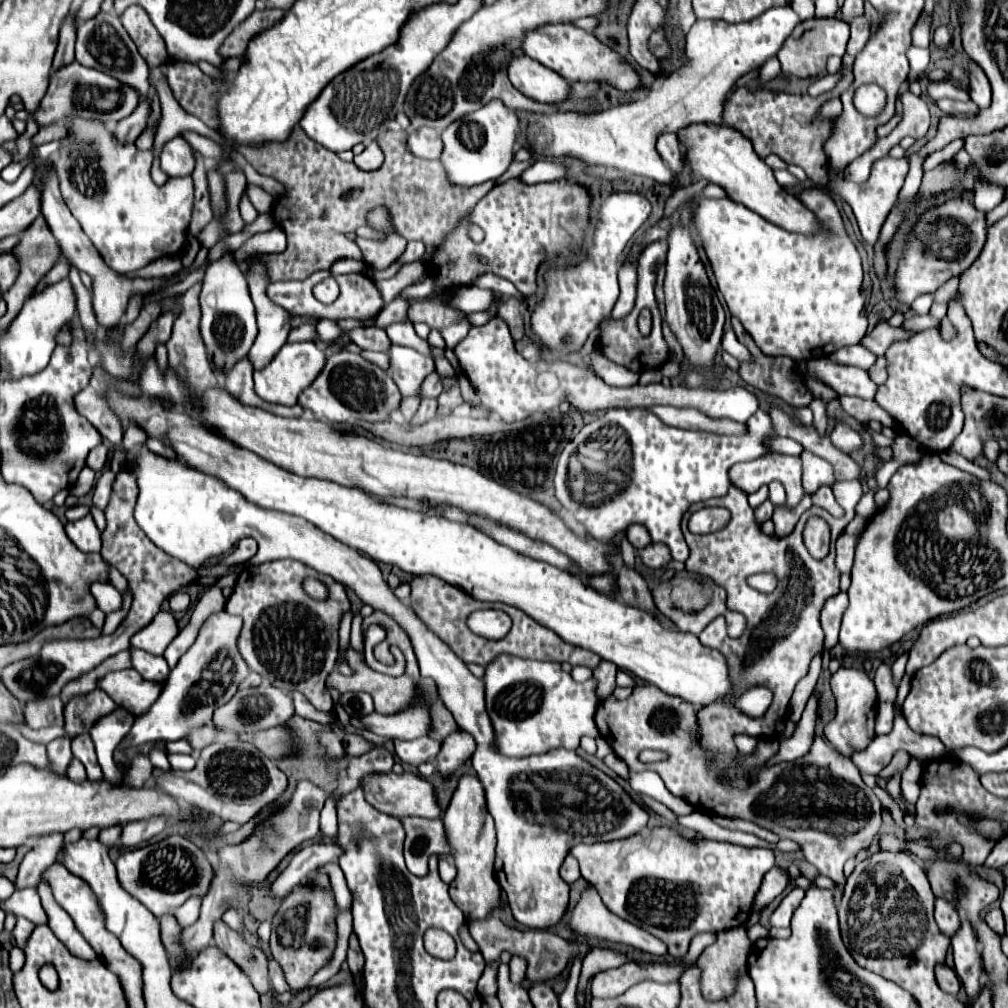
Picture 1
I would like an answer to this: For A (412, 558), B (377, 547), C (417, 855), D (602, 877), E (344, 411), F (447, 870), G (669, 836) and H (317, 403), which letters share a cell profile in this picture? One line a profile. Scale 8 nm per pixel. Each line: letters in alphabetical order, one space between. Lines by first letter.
A B
C
D G
E H
F

